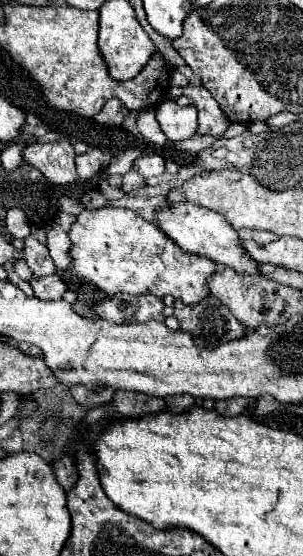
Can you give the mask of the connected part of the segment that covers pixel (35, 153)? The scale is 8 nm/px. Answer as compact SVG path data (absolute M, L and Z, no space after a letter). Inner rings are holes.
M68 139L50 141L50 143L34 143L24 147L22 159L36 167L44 179L54 187L70 187L76 183L78 173L74 167L74 147Z

